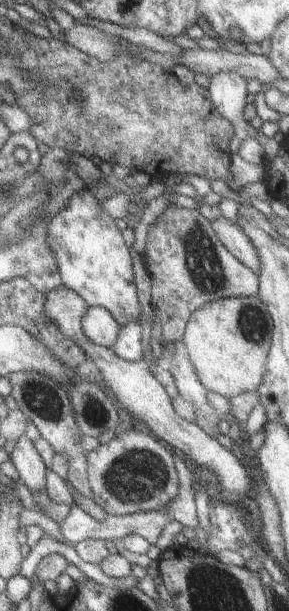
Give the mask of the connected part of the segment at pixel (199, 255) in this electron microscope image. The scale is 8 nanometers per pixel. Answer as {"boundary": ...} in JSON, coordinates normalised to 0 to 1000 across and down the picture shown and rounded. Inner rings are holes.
{"boundary":[[[581,334],[574,342],[543,352],[533,365],[512,370],[505,398],[491,412],[491,429],[519,455],[519,486],[526,512],[561,537],[557,552],[574,560],[609,560],[633,548],[644,525],[685,502],[720,493],[792,484],[872,484],[889,480],[889,452],[862,439],[834,434],[751,394],[727,363],[689,349],[685,342],[644,334]]]}

